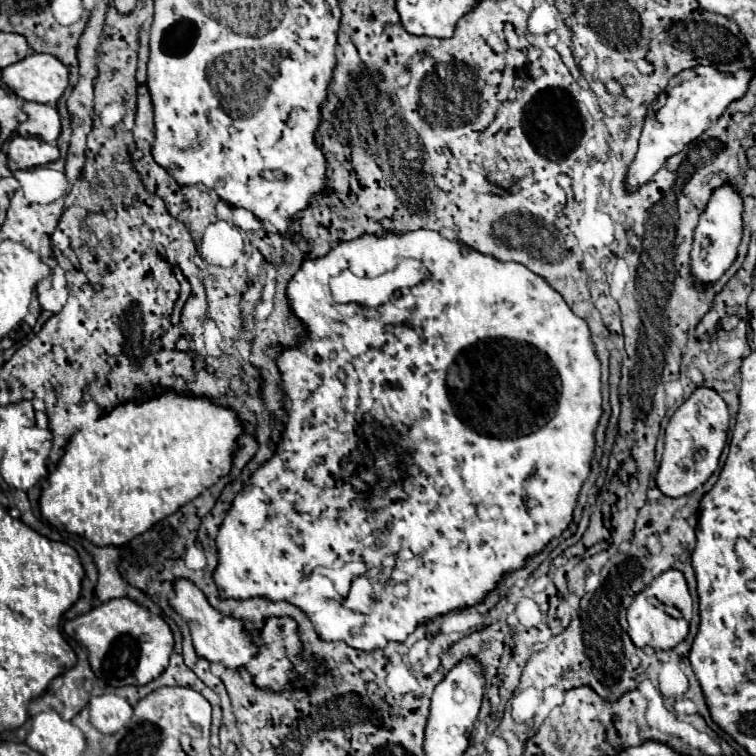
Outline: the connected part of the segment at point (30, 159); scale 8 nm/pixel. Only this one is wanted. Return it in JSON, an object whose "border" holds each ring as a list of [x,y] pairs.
{"border":[[[13,137],[7,151],[7,167],[11,171],[47,165],[59,159],[57,145],[49,145],[37,137]]]}

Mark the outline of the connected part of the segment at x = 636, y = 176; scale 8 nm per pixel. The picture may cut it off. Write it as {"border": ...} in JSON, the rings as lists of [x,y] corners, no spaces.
{"border":[[[697,65],[693,69],[681,71],[679,75],[675,75],[669,81],[665,93],[661,93],[653,101],[651,111],[645,117],[643,133],[639,139],[639,151],[627,175],[627,189],[635,191],[643,183],[647,183],[665,165],[665,161],[671,155],[679,153],[687,143],[695,141],[709,127],[711,121],[717,121],[723,115],[723,111],[731,101],[737,101],[747,93],[747,87],[753,75],[755,75],[755,69],[739,69],[727,77],[714,67],[703,65]]]}

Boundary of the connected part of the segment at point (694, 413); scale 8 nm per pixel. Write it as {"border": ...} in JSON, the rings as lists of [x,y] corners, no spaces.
{"border":[[[709,387],[695,389],[695,393],[675,411],[665,429],[665,453],[655,477],[657,487],[669,497],[681,497],[701,487],[719,465],[727,441],[727,429],[729,411],[723,397]]]}

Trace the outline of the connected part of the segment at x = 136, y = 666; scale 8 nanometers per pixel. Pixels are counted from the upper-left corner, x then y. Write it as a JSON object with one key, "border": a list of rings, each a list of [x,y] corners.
{"border":[[[111,599],[85,615],[79,615],[73,623],[77,643],[87,649],[93,673],[111,687],[145,685],[157,679],[169,665],[173,653],[173,635],[169,625],[127,599]]]}

